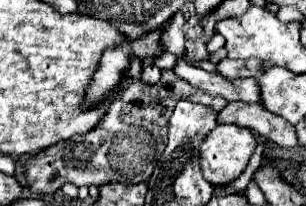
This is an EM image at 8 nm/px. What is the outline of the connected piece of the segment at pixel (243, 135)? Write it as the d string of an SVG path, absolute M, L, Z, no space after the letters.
M222 124L216 126L200 144L200 168L212 186L236 180L256 148L256 136L248 128Z

